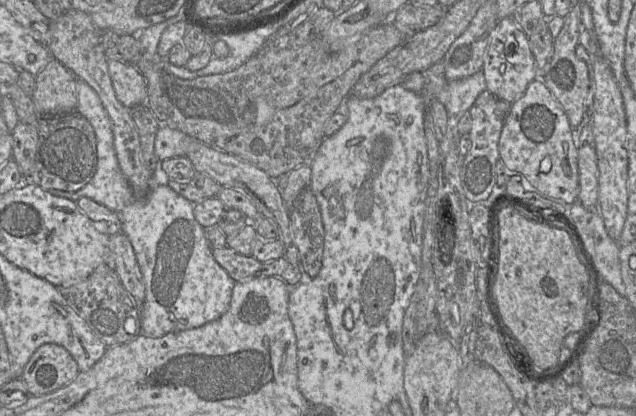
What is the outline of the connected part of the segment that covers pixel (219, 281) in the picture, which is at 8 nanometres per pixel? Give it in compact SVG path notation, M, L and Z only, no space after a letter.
M79 78L77 91L75 110L89 121L96 135L96 170L92 179L78 191L48 189L48 192L74 202L82 197L90 198L119 216L122 233L134 248L145 283L146 296L140 306L142 335L159 338L216 320L229 308L236 282L214 259L205 229L195 219L194 203L162 184L154 184L146 198L136 198L120 169L112 123L101 99L89 84Z

